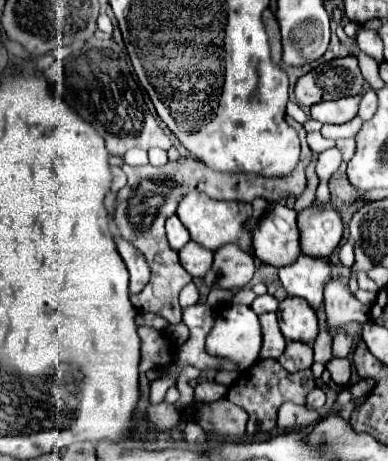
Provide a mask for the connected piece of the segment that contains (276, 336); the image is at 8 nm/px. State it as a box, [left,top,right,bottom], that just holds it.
[259,314,285,358]

